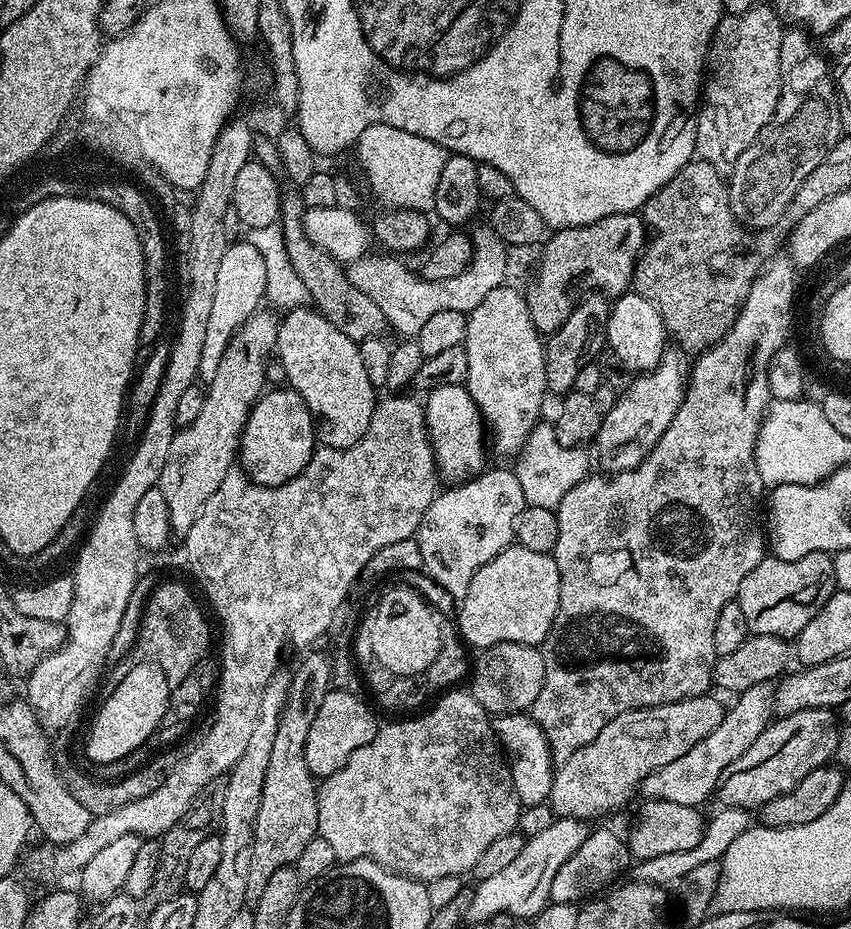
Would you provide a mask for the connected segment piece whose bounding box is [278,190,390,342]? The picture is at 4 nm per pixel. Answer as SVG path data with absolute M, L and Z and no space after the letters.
M285 191L280 197L280 219L278 223L285 234L286 252L289 255L290 265L293 266L298 277L308 291L308 299L316 311L334 326L334 330L342 330L346 338L354 341L369 340L375 336L383 337L384 331L389 331L390 325L382 310L371 298L362 294L354 282L350 282L345 265L339 264L326 250L314 246L310 238L306 238L304 229L304 200L299 191Z

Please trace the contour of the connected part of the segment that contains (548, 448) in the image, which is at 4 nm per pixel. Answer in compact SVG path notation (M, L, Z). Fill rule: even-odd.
M551 423L537 424L530 438L526 438L520 455L514 460L514 471L518 482L522 482L525 505L546 506L555 510L562 502L562 498L566 498L568 491L574 490L574 486L578 486L578 482L582 482L584 477L589 475L586 453L584 448L562 446Z

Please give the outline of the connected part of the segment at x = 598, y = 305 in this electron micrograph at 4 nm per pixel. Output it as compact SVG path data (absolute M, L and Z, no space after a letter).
M585 295L573 307L572 313L566 318L566 322L562 322L559 330L547 337L544 344L544 365L546 366L547 388L551 395L564 396L573 391L579 370L582 366L591 363L603 349L606 342L609 311L609 301L603 295Z

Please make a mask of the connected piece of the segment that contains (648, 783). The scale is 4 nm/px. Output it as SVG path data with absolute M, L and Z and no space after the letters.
M759 684L750 686L750 690L739 693L736 700L724 713L724 721L717 728L710 730L698 746L686 750L682 758L675 762L666 762L658 770L647 776L642 785L643 795L647 799L665 799L666 802L678 802L683 806L697 807L702 805L704 799L716 791L716 785L722 778L722 770L734 762L734 758L742 758L750 746L754 746L754 738L762 734L774 716L774 688L772 684Z

